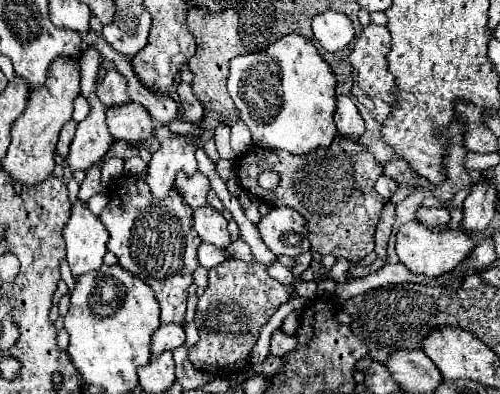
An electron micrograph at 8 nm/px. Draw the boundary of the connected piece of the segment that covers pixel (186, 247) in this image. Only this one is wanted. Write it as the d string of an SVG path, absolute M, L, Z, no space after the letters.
M147 168L137 176L121 176L121 180L111 182L107 186L109 202L99 218L111 234L107 250L117 256L123 268L153 288L161 306L161 322L181 324L185 318L187 288L193 284L193 272L199 264L197 248L201 240L193 228L193 210L185 204L177 188L173 186L165 198L157 200L153 198L145 176Z

